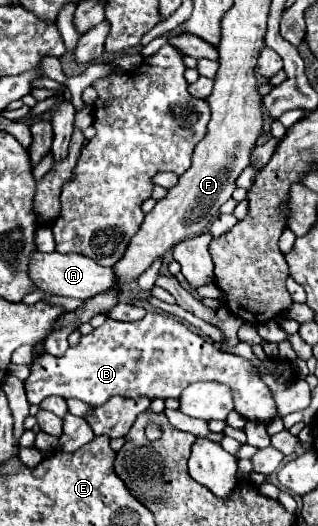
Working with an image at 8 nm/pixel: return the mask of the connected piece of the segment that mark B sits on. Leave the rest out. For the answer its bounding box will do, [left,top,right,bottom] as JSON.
[25,313,277,423]

